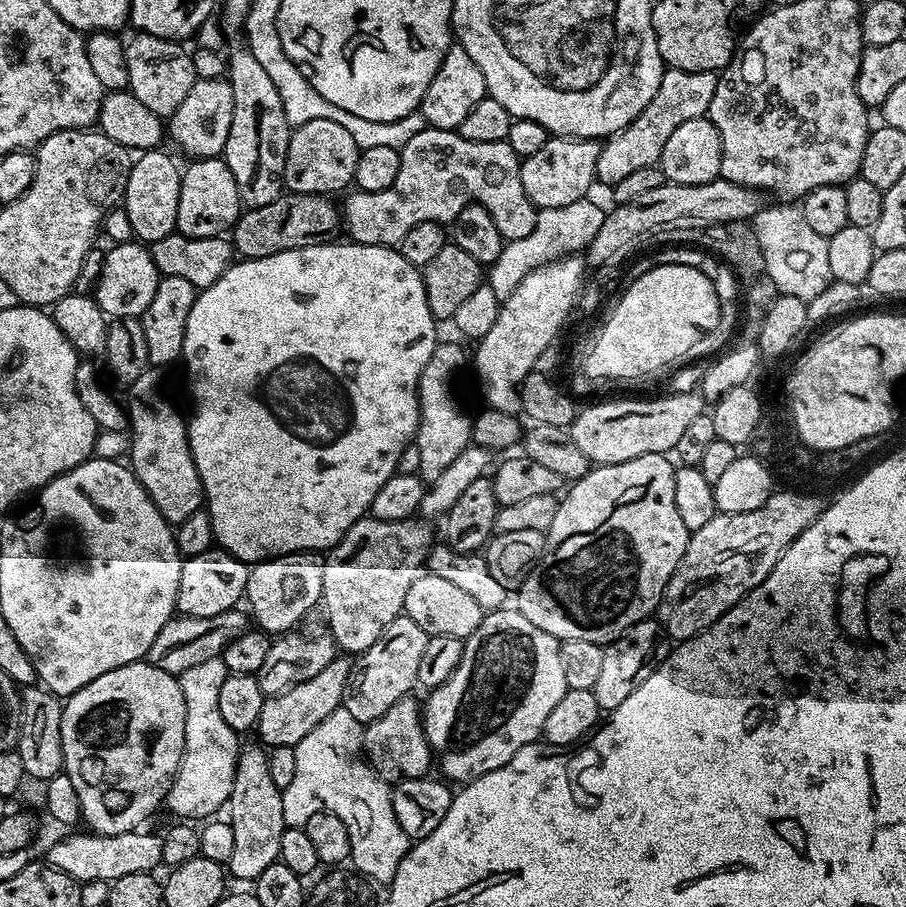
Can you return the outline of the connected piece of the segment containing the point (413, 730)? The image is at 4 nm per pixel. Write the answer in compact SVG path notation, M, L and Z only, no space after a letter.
M412 698L394 702L382 718L365 727L362 752L367 763L375 768L376 775L385 782L417 780L420 776L428 776L428 767L434 764L434 753L424 733L421 705L415 704Z

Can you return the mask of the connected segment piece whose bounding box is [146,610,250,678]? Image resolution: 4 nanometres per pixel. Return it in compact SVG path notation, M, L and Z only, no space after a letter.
M233 610L210 618L173 615L172 619L166 622L166 626L162 626L162 630L158 630L158 638L154 638L154 643L150 646L146 657L148 663L158 666L158 670L166 670L178 678L186 670L190 670L190 666L210 662L210 658L223 653L225 646L231 640L236 640L242 633L249 631L249 617L243 611L241 612Z

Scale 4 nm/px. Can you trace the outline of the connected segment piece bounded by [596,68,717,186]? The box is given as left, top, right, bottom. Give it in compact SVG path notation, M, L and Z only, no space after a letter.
M668 68L658 85L658 94L650 98L650 106L646 106L646 110L642 110L642 114L638 114L638 118L634 118L630 126L626 126L621 132L615 132L601 143L596 166L597 181L601 185L604 183L605 186L611 186L634 174L634 170L657 167L662 146L666 146L666 138L670 138L670 134L674 134L674 130L682 126L682 122L707 116L710 98L714 98L716 78L715 72Z

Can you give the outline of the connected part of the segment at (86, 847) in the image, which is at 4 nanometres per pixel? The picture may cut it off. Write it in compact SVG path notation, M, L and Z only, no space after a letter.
M81 830L77 836L68 836L65 840L60 840L57 844L50 845L47 863L51 867L62 870L70 878L74 878L84 886L96 884L99 880L111 882L118 878L123 878L126 874L155 873L157 871L156 867L161 867L162 864L160 858L160 836L157 833L144 831L148 830L137 830L126 834L114 834L113 836L97 836L86 830Z

